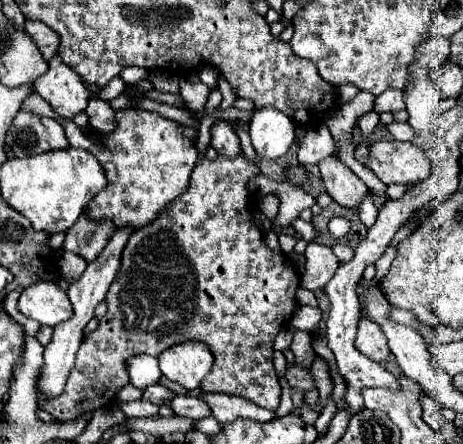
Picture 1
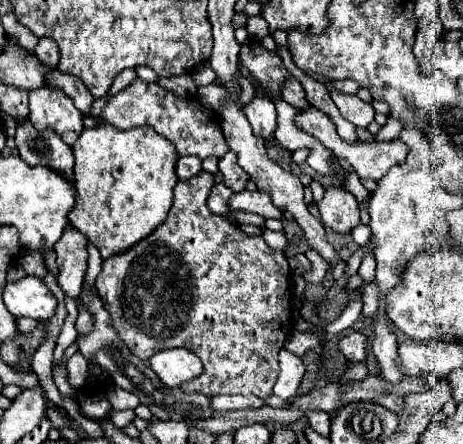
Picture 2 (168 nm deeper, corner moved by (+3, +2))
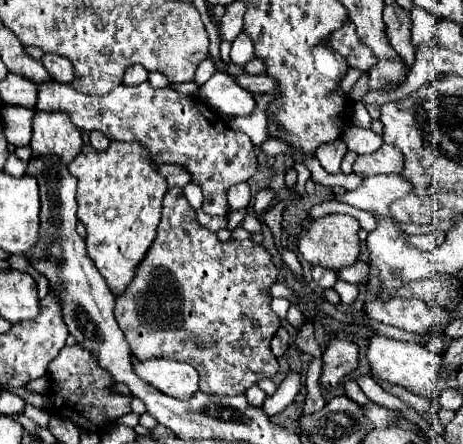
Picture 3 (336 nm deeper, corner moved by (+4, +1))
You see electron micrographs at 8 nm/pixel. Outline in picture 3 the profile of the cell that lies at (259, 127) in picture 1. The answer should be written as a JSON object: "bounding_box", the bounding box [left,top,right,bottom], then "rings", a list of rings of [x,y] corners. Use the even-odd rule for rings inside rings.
{"bounding_box":[199,72,257,116],"rings":[[[217,72],[205,84],[201,84],[199,98],[219,114],[249,116],[257,108],[255,98],[247,90],[237,86],[233,76],[225,72]]]}

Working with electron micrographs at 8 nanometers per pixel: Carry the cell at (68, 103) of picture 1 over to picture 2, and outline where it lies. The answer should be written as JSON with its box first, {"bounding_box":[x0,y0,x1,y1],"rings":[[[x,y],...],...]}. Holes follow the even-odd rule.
{"bounding_box":[28,87,84,145],"rings":[[[40,87],[30,91],[28,119],[36,131],[50,129],[60,135],[66,145],[74,145],[84,129],[84,115],[78,111],[62,91],[52,91],[50,87]]]}

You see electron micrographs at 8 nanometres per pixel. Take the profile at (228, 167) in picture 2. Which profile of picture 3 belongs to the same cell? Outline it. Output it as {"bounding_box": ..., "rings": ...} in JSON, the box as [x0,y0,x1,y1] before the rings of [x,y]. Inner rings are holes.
{"bounding_box":[227,182,251,210],"rings":[[[241,182],[237,186],[231,186],[229,192],[227,192],[227,198],[229,198],[229,208],[231,210],[239,210],[239,208],[245,208],[251,200],[251,188],[249,188],[249,182]]]}

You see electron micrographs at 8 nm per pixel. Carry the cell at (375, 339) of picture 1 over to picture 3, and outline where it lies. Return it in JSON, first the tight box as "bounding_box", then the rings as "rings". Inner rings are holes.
{"bounding_box":[323,340,359,386],"rings":[[[331,340],[325,354],[323,354],[323,386],[337,386],[349,372],[357,368],[359,348],[355,342],[349,340]]]}

